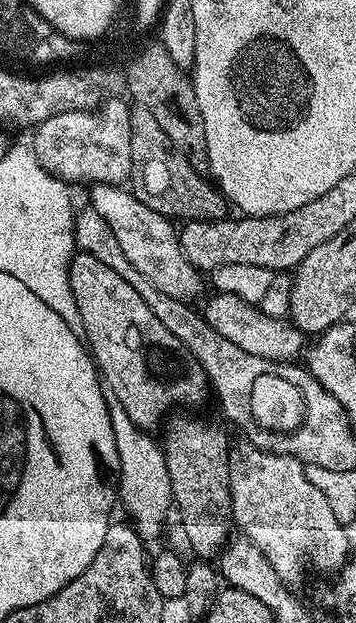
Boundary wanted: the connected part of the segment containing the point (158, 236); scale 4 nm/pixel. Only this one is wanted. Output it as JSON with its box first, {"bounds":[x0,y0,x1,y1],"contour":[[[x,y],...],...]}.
{"bounds":[90,184,205,302],"contour":[[[114,184],[94,185],[90,189],[90,207],[95,208],[105,222],[109,222],[109,230],[113,230],[113,238],[117,238],[121,254],[125,254],[125,258],[129,258],[129,262],[141,270],[146,283],[157,286],[160,297],[171,302],[195,302],[203,284],[205,288],[205,280],[199,269],[187,260],[185,250],[179,245],[176,225],[168,217],[157,214],[157,210],[145,206],[138,195],[135,197],[125,189]]]}

